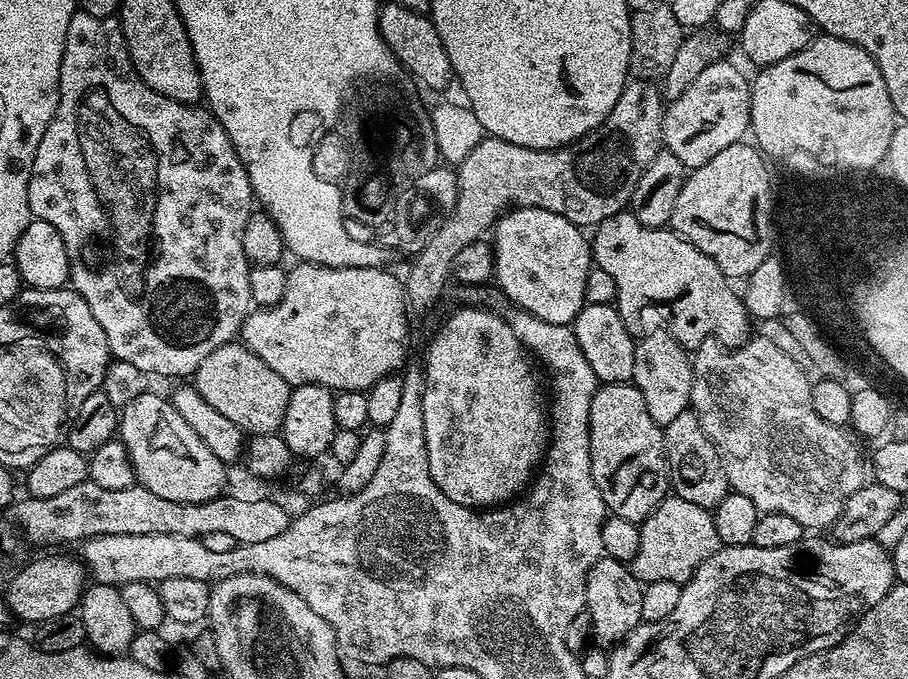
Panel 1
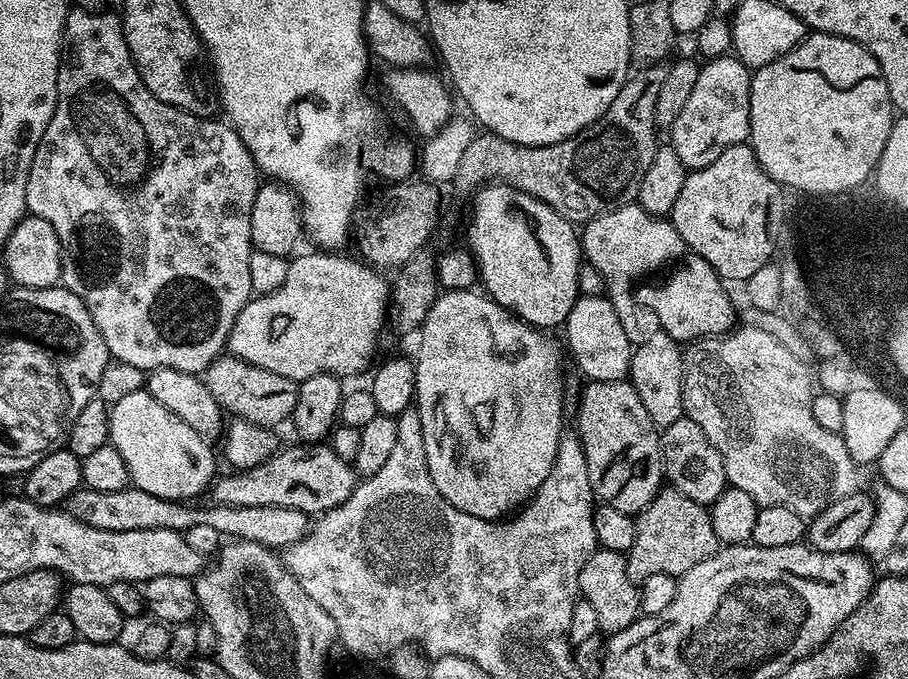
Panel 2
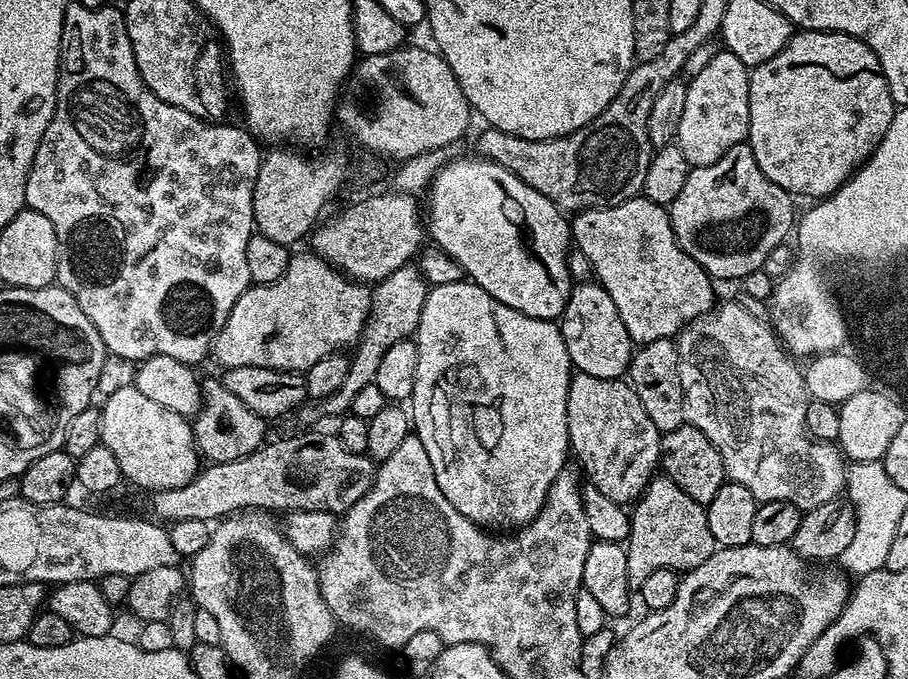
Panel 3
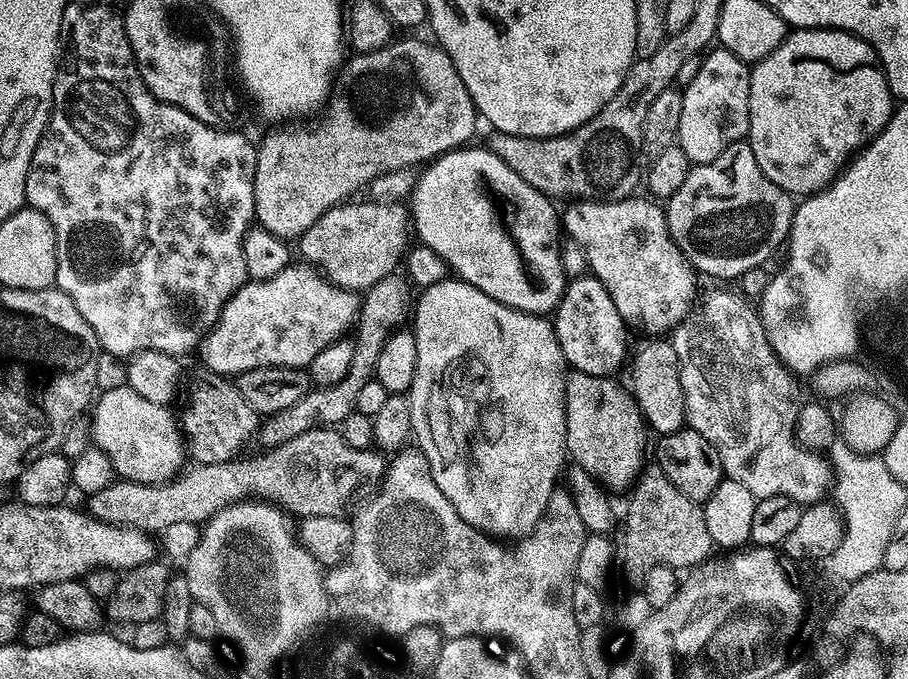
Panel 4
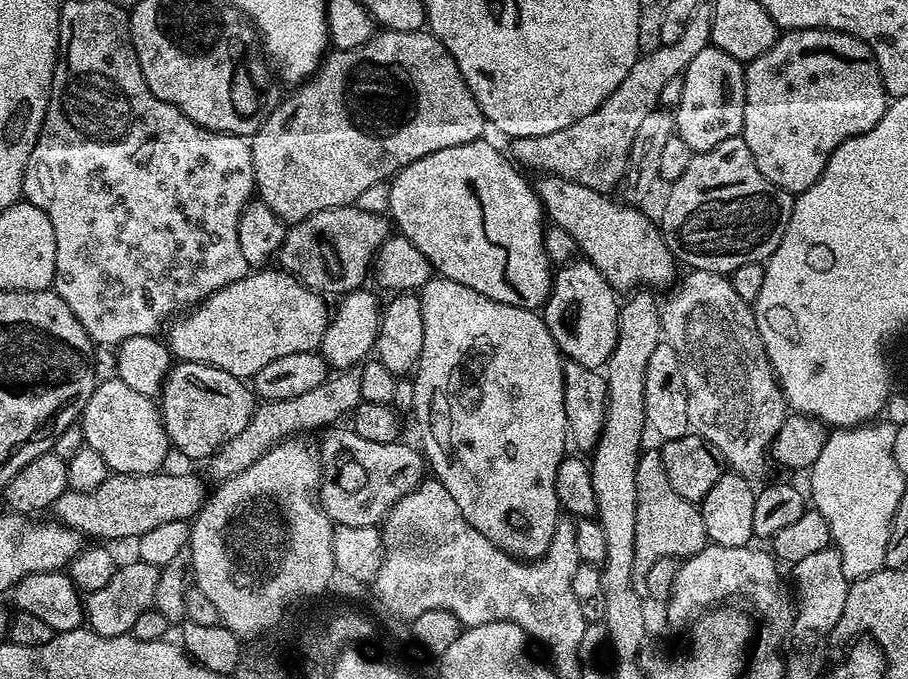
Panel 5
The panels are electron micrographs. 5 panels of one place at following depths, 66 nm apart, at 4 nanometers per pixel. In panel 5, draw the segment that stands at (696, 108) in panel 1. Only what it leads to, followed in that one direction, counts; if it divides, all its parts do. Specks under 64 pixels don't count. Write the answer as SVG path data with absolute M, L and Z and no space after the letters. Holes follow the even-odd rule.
M715 46L701 50L694 62L686 66L682 98L674 106L675 135L680 136L682 142L687 142L693 153L709 152L718 146L718 142L726 142L726 138L743 133L746 106L744 69L741 61Z

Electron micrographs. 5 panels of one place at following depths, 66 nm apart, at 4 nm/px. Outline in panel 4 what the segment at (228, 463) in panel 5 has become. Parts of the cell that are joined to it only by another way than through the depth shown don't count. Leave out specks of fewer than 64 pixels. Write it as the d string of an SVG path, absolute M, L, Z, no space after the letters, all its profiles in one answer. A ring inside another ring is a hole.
M393 274L374 282L367 292L363 293L360 301L360 314L358 323L355 325L354 343L354 362L350 370L346 370L346 378L342 378L333 384L313 387L294 406L286 406L286 410L265 415L259 425L258 441L260 440L261 449L277 448L290 438L298 438L298 434L306 434L306 430L315 428L331 428L339 426L350 413L356 411L358 406L358 394L366 382L373 379L378 362L378 354L382 354L382 346L386 338L391 336L393 331L401 327L400 324L410 312L410 296L408 300L408 288L410 284L403 275Z

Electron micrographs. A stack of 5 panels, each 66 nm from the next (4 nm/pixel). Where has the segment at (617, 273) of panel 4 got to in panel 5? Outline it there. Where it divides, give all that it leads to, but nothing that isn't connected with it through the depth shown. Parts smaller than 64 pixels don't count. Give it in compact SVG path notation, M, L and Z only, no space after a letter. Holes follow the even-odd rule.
M548 174L541 180L544 181L541 184L537 183L535 189L547 219L552 224L562 226L562 230L570 230L570 234L574 238L577 249L582 253L583 259L590 261L604 275L606 282L616 289L617 293L628 294L641 286L657 290L656 288L666 287L668 283L671 285L677 279L678 261L668 249L668 243L664 241L663 231L658 227L657 221L655 224L646 213L640 212L644 210L636 206L625 206L620 202L611 204L605 193L595 192L590 190L590 186L570 182L561 176Z

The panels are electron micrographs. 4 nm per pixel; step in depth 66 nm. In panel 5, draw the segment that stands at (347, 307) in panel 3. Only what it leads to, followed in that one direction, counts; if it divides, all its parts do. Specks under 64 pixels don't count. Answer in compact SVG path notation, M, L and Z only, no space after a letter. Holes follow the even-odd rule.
M268 266L263 270L253 271L243 280L230 282L230 286L218 290L204 303L185 311L167 329L169 332L166 343L177 361L204 363L239 378L251 378L258 370L262 370L262 366L266 366L266 362L274 362L274 358L286 358L286 354L314 352L319 349L330 319L330 304L328 308L324 300L327 299L321 293L313 292L300 283L297 277Z

